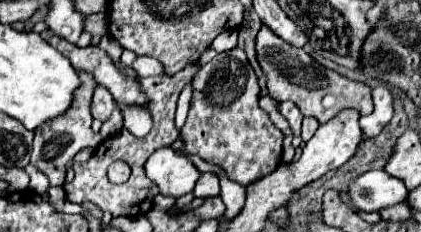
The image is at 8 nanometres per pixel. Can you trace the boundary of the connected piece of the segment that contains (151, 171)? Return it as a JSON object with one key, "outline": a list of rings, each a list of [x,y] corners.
{"outline":[[[160,148],[150,156],[146,162],[146,174],[160,188],[160,194],[172,198],[192,192],[200,176],[196,166],[172,148]]]}

